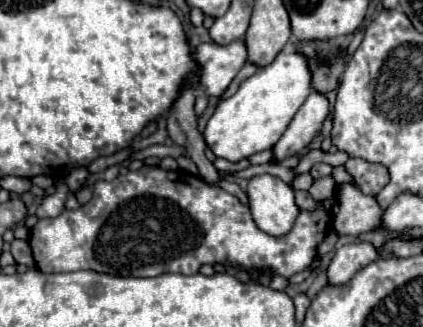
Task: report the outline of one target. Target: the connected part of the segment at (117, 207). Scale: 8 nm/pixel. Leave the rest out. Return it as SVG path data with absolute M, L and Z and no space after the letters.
M142 167L140 171L128 171L114 181L98 181L94 185L92 201L76 211L64 209L58 217L40 219L30 231L30 247L36 267L42 273L66 273L90 269L114 277L158 277L162 273L194 275L202 265L232 265L240 269L264 269L270 267L272 275L292 277L310 267L316 255L316 245L326 237L332 225L332 215L324 209L314 213L300 211L296 225L282 237L266 235L252 221L250 209L220 187L206 185L196 175L186 171L164 171L160 167Z

